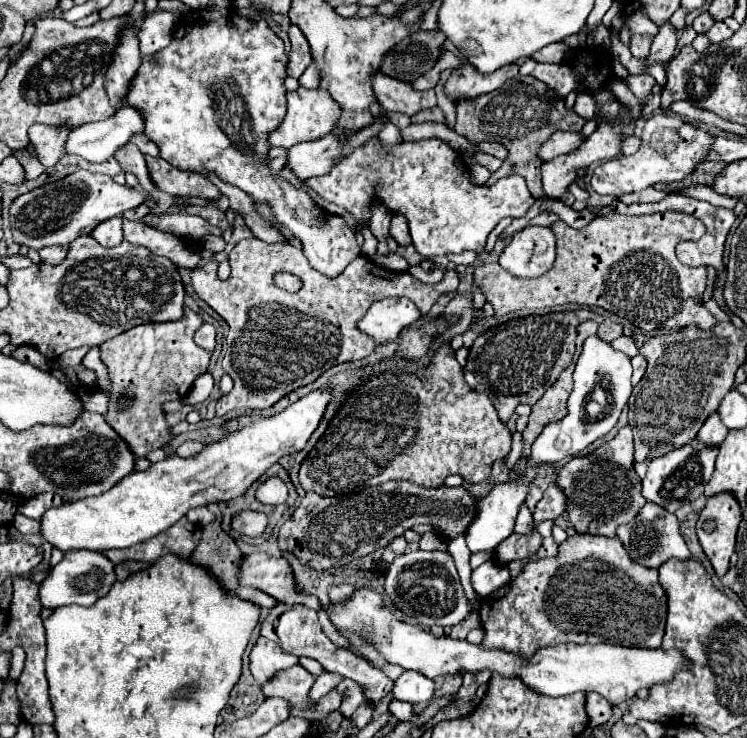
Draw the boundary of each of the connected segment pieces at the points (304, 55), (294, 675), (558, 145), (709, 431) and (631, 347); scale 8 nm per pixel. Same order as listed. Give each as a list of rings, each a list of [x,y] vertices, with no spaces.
[[[291,25],[289,39],[291,39],[291,53],[289,53],[289,63],[287,63],[287,75],[299,79],[311,63],[311,49],[305,35],[299,31],[297,25]]]
[[[297,665],[287,671],[281,671],[279,675],[275,675],[275,679],[263,685],[263,695],[289,699],[291,707],[297,707],[297,709],[315,709],[317,703],[309,699],[309,691],[313,683],[315,683],[315,677],[303,665]]]
[[[557,131],[555,135],[549,137],[549,141],[543,143],[543,147],[539,149],[539,157],[543,161],[551,161],[559,155],[567,155],[575,149],[579,149],[581,143],[585,143],[587,137],[583,137],[581,133],[571,133],[571,131]]]
[[[713,411],[713,413],[707,417],[707,421],[703,423],[703,427],[699,429],[697,439],[703,441],[705,445],[719,445],[719,443],[727,437],[727,433],[729,433],[729,429],[723,427],[723,421],[719,419],[719,413]]]
[[[619,337],[619,339],[615,339],[613,343],[611,343],[617,351],[623,351],[625,355],[629,355],[629,357],[635,357],[639,351],[637,351],[637,345],[633,343],[633,339],[631,337]]]

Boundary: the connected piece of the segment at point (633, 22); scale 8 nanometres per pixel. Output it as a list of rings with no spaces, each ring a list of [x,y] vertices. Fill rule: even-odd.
[[[638,11],[628,16],[626,24],[630,29],[631,34],[648,34],[650,36],[656,36],[659,27],[653,23],[647,15]]]

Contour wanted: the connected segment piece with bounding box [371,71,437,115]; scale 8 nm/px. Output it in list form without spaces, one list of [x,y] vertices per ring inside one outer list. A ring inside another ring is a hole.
[[[377,71],[371,77],[371,85],[373,85],[373,93],[379,105],[385,111],[399,111],[405,115],[415,115],[423,109],[437,105],[437,97],[433,89],[415,91],[411,89],[409,83],[401,79],[391,79],[389,75],[383,75],[381,71]]]

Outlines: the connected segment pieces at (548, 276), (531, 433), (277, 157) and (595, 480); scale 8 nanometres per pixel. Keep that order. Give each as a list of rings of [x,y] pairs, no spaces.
[[[679,211],[641,217],[611,213],[607,217],[595,217],[583,229],[571,229],[559,219],[551,225],[551,231],[557,237],[557,259],[541,277],[519,279],[507,273],[499,263],[475,267],[473,285],[483,291],[485,299],[493,305],[495,315],[519,309],[579,303],[599,305],[631,321],[645,335],[655,329],[677,331],[689,325],[697,325],[701,331],[715,327],[717,319],[701,301],[707,271],[691,269],[675,255],[677,243],[697,241],[703,237],[705,225],[693,215]]]
[[[571,363],[561,375],[559,379],[551,385],[551,389],[545,391],[545,395],[541,397],[541,401],[537,401],[531,409],[529,415],[529,425],[523,431],[523,439],[525,439],[525,449],[523,455],[529,455],[529,447],[531,443],[537,439],[537,435],[541,433],[541,429],[551,423],[551,421],[559,421],[567,415],[567,397],[571,393],[573,387],[573,367],[575,363]]]
[[[271,147],[269,149],[269,167],[271,167],[271,171],[273,173],[281,171],[285,167],[285,163],[287,163],[287,149]]]
[[[631,427],[619,429],[617,435],[599,449],[603,449],[603,459],[597,459],[593,453],[575,457],[561,467],[555,483],[567,495],[569,523],[577,529],[577,533],[615,537],[617,527],[635,519],[647,503],[641,495],[641,479],[633,469],[635,447]]]

